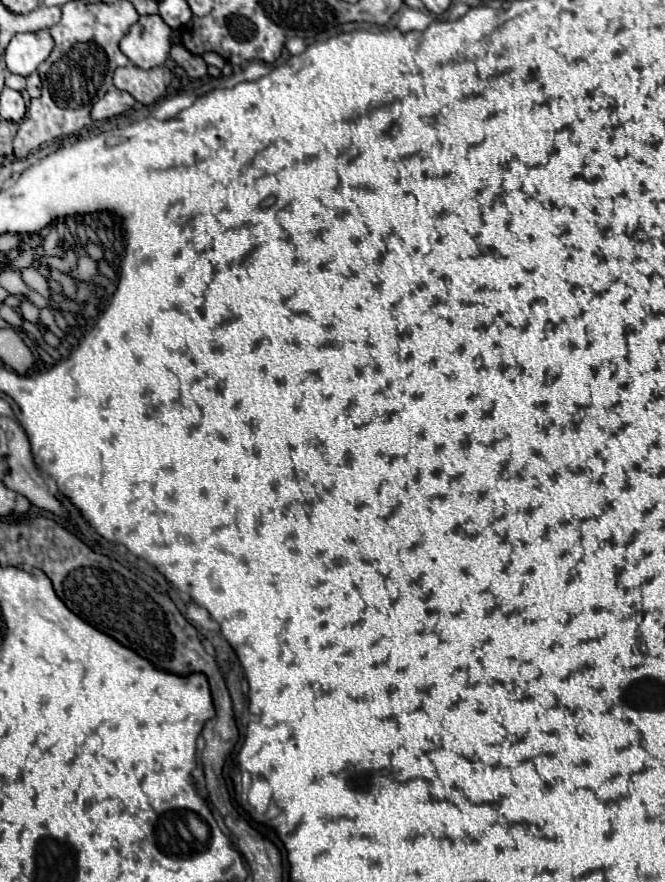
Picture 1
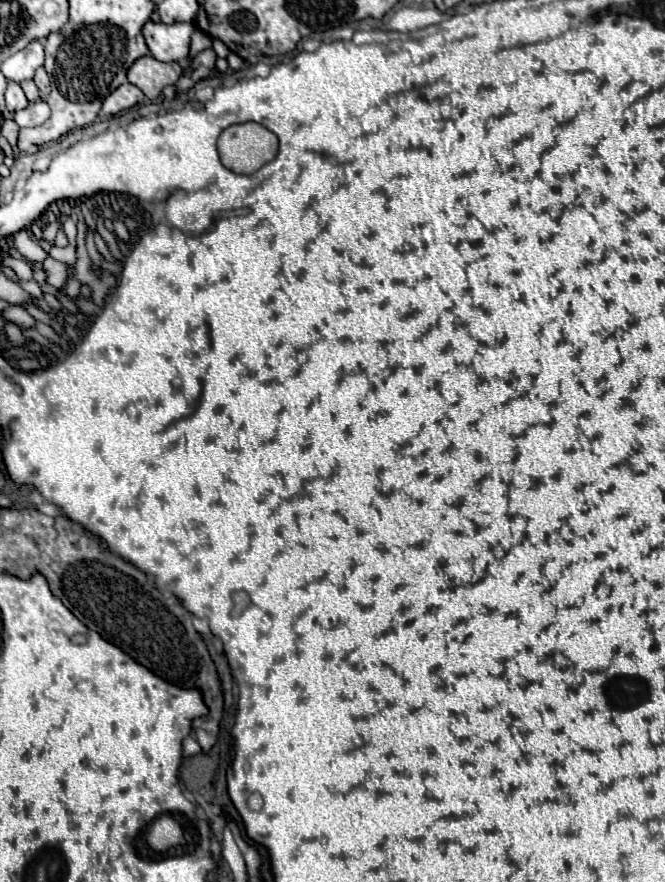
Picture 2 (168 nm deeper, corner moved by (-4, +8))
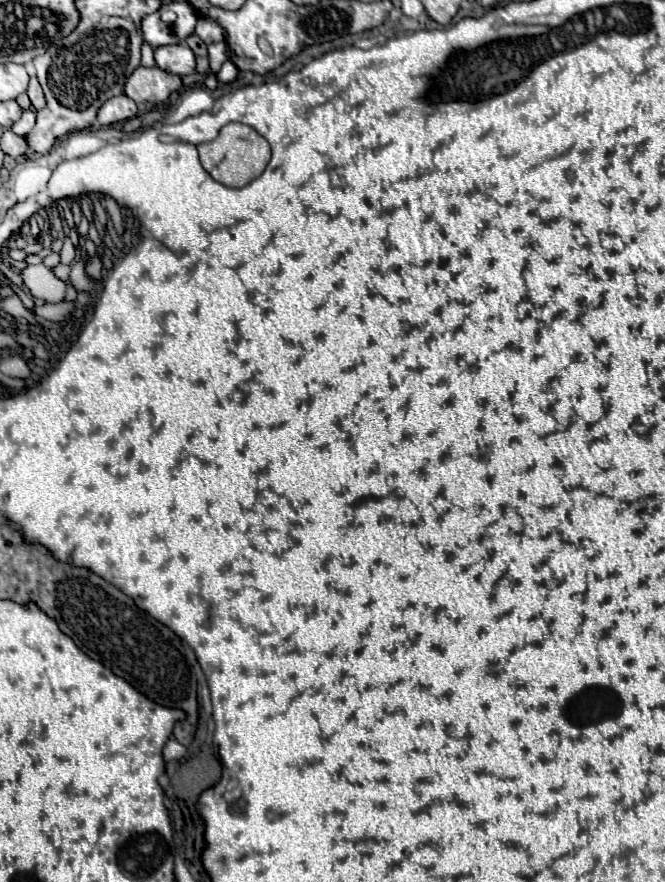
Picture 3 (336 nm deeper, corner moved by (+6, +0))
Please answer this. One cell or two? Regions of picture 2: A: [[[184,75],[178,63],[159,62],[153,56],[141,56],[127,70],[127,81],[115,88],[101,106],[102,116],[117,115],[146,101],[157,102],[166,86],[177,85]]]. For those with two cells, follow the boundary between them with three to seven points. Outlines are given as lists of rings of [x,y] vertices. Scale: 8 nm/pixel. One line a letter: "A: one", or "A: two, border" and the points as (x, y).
A: two, border (127, 81), (136, 85), (146, 100)

